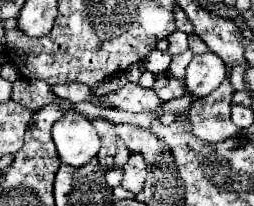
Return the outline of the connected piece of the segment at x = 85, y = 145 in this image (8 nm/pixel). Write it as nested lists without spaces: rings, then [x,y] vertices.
[[[69,110],[53,124],[53,142],[59,152],[59,160],[69,166],[85,166],[99,152],[99,136],[93,124],[79,112]]]

